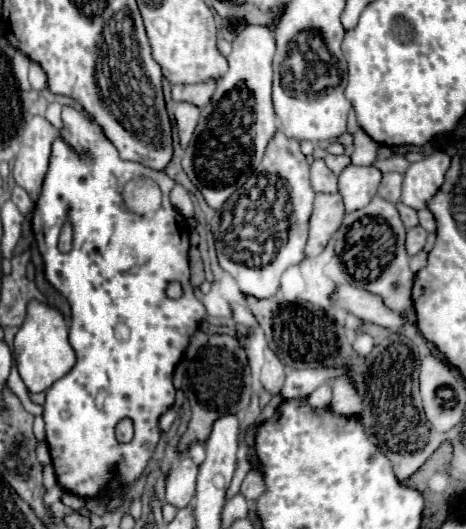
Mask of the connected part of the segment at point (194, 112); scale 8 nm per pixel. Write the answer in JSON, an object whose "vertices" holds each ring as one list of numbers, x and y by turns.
{"vertices":[[178,104,176,106,176,126,178,126,178,136,180,136,180,146,182,150,188,146,190,138,192,138,192,132,198,124,198,116,200,116,200,110,192,104]]}

